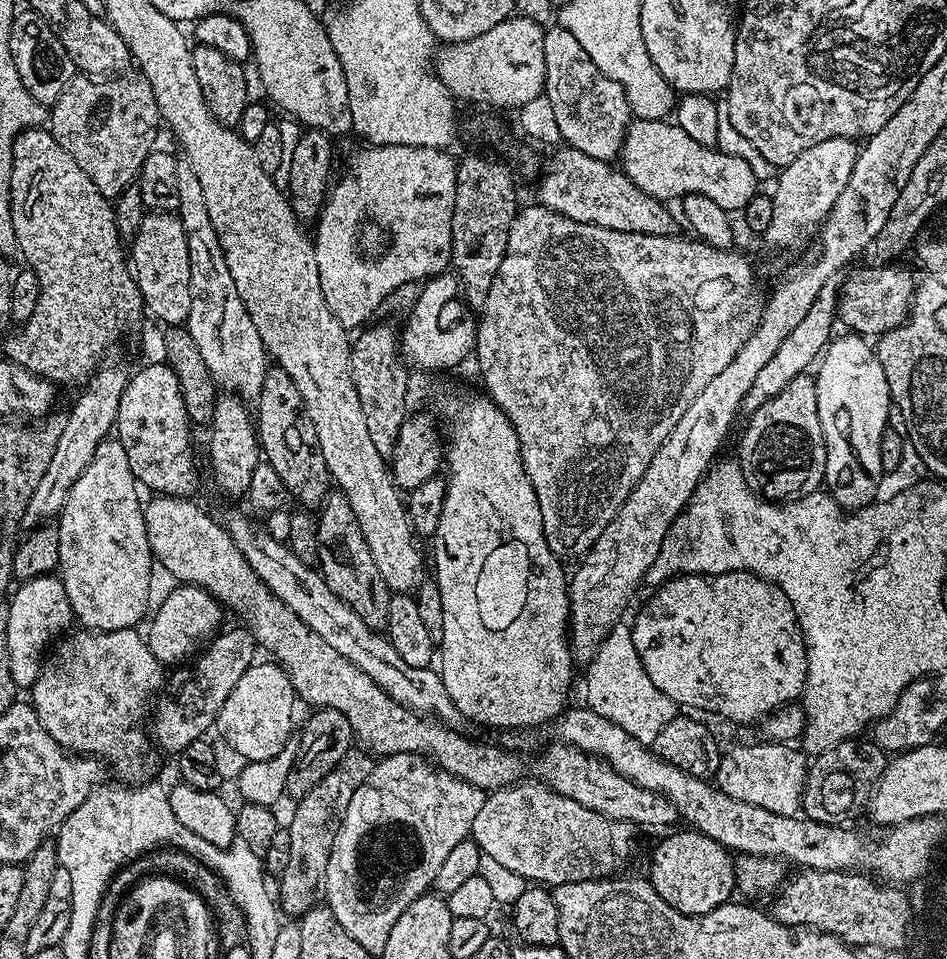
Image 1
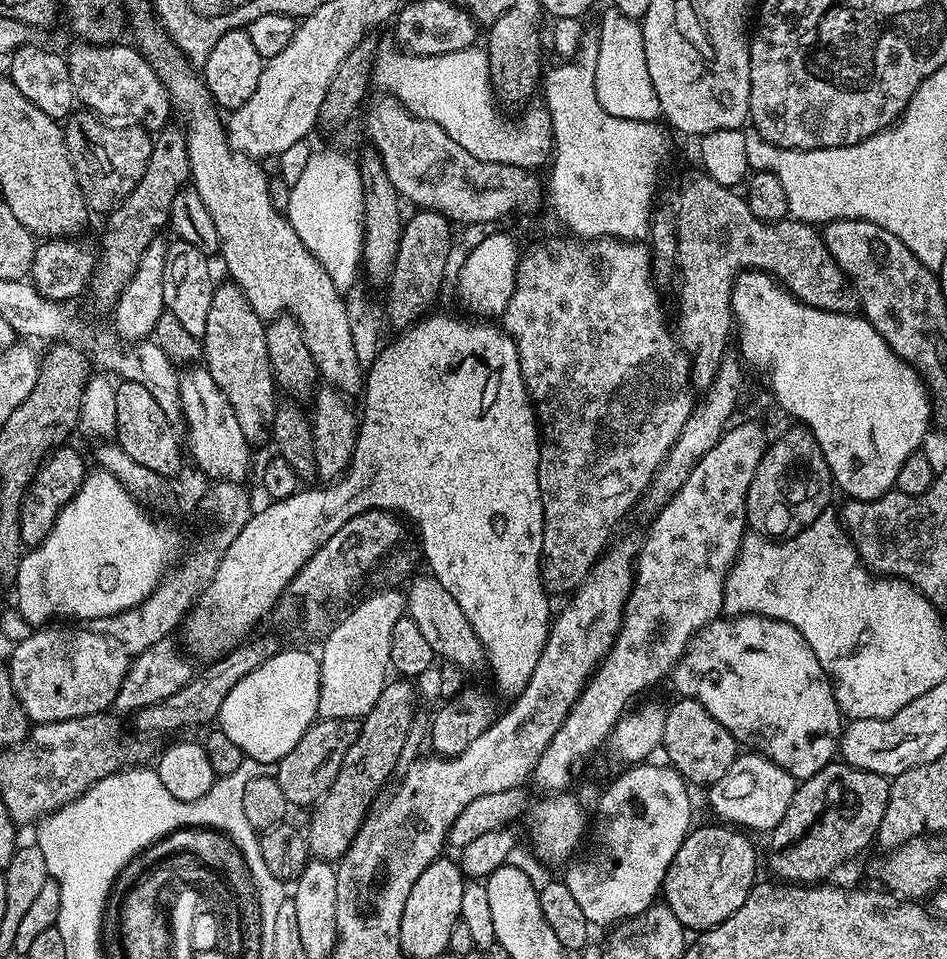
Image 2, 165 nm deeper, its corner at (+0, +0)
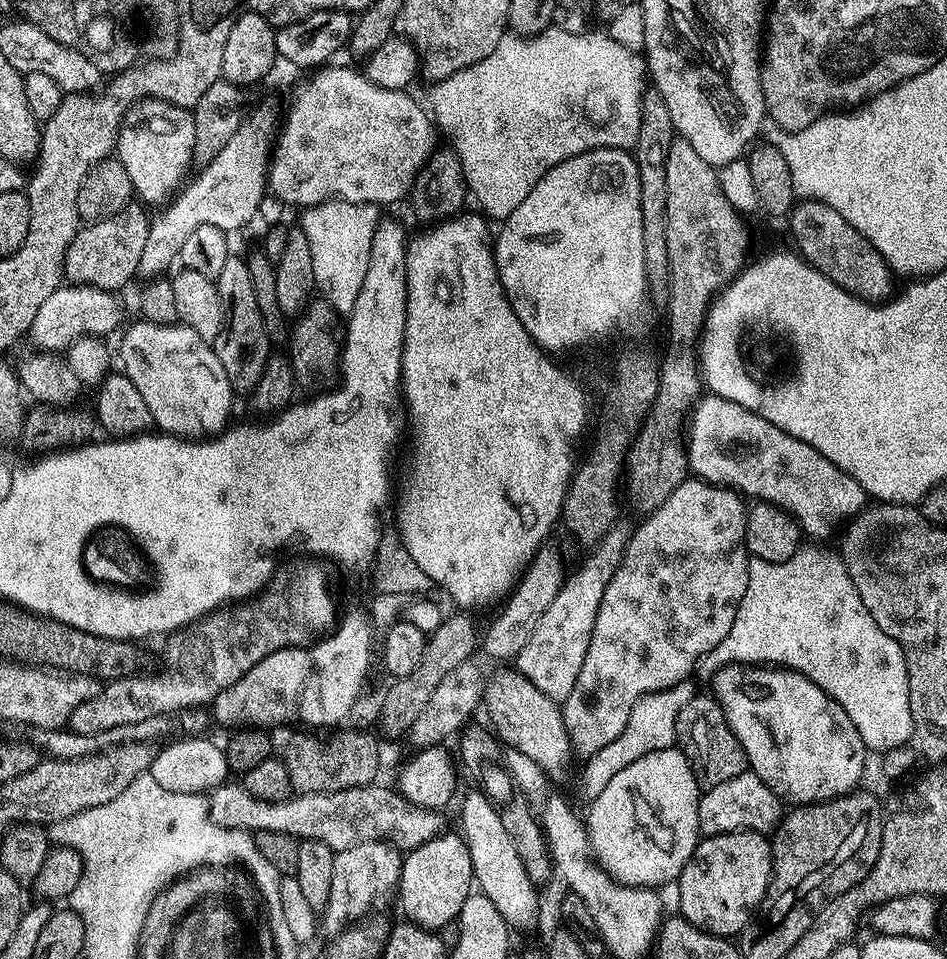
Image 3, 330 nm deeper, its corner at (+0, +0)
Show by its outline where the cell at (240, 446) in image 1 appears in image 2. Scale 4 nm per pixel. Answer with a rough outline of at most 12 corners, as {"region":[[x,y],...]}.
{"region":[[213,287],[202,364],[252,446],[278,403],[265,321]]}

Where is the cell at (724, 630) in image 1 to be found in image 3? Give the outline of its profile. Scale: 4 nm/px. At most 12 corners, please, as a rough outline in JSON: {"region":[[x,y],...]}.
{"region":[[810,677],[712,680],[748,768],[792,806],[864,776],[850,714]]}

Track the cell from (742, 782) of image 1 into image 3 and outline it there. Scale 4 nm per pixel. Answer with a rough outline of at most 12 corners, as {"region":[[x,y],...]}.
{"region":[[750,770],[707,789],[704,836],[771,833],[782,801]]}

